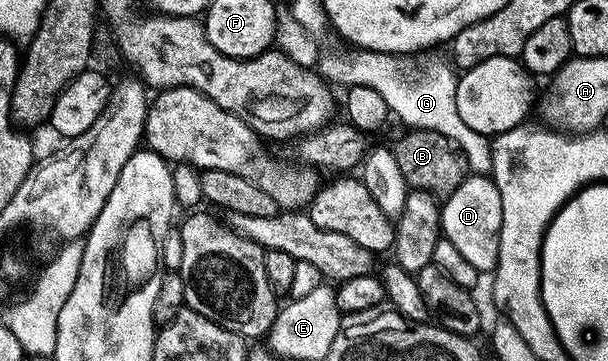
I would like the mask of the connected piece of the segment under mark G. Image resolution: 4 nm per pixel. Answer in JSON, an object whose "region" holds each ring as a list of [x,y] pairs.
{"region":[[[333,48],[325,49],[319,56],[317,71],[332,85],[341,84],[343,88],[353,85],[370,86],[381,98],[385,99],[388,111],[395,115],[410,129],[427,129],[449,138],[467,157],[468,169],[478,176],[490,175],[492,170],[492,148],[490,137],[469,128],[457,110],[457,92],[459,80],[450,68],[435,66],[429,69],[425,78],[411,76],[400,66],[400,60],[394,53],[352,49],[351,52],[337,52]]]}

